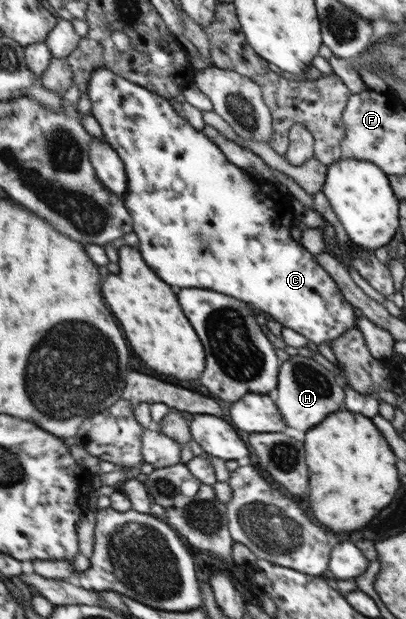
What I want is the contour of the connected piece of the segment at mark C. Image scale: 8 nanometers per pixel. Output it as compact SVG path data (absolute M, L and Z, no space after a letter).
M97 68L91 73L91 79L89 80L87 89L90 101L92 101L91 114L99 122L101 131L105 136L105 141L114 148L125 164L127 189L122 197L125 207L128 209L133 220L134 234L138 236L139 247L137 249L141 252L144 262L146 262L166 284L178 286L178 288L192 288L192 286L194 286L194 288L208 288L232 296L234 299L254 306L254 308L261 310L266 313L266 315L269 314L274 320L282 324L283 327L298 332L298 334L318 346L321 346L322 343L332 342L344 334L344 332L356 327L357 317L354 312L354 307L344 300L343 294L340 292L336 281L328 274L325 268L322 268L316 255L311 254L301 245L300 241L294 240L290 235L290 230L292 230L295 224L295 216L291 203L282 202L280 206L272 204L272 208L270 208L268 204L259 203L256 196L260 194L261 181L251 177L245 169L241 169L228 161L224 153L222 153L222 150L212 139L208 139L202 130L200 131L192 127L185 117L180 117L169 104L169 100L158 95L156 91L142 88L142 85L134 84L132 81L126 80L123 76L118 76L118 74L107 68Z

